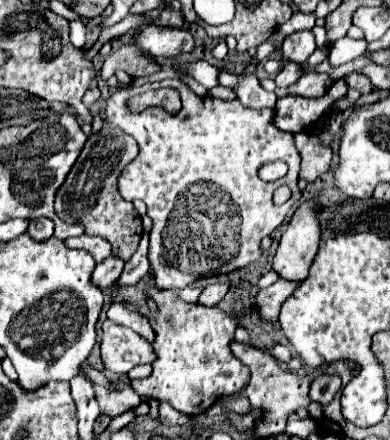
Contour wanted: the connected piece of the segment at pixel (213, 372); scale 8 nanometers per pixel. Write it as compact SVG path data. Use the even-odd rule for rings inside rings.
M152 276L142 278L134 286L114 288L112 300L126 300L144 312L156 332L154 350L156 360L152 362L152 374L142 380L134 380L132 388L144 398L158 398L168 402L184 414L206 412L220 396L242 390L250 382L248 366L240 366L240 360L230 352L230 342L238 326L238 316L244 312L246 304L234 304L232 312L222 312L220 308L204 308L198 304L188 304L178 300L176 292L158 290ZM146 296L152 296L158 312L152 314L146 308Z

